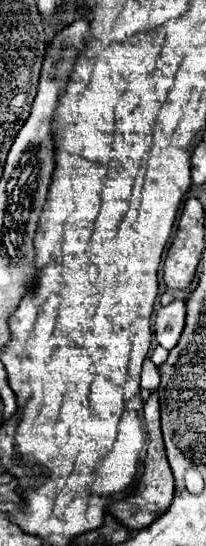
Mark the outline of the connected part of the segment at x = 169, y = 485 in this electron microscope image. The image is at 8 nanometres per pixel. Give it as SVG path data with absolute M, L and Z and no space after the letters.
M153 392L149 396L149 400L145 402L145 422L147 422L147 430L149 430L149 450L147 450L147 458L145 458L145 472L139 478L139 484L135 486L135 492L131 492L125 500L119 502L111 502L109 506L109 514L113 518L117 518L127 530L139 530L139 528L147 528L147 524L151 524L151 520L159 518L173 500L173 492L175 492L175 480L165 456L165 446L163 446L163 436L161 436L161 424L159 424L159 400L157 394Z

